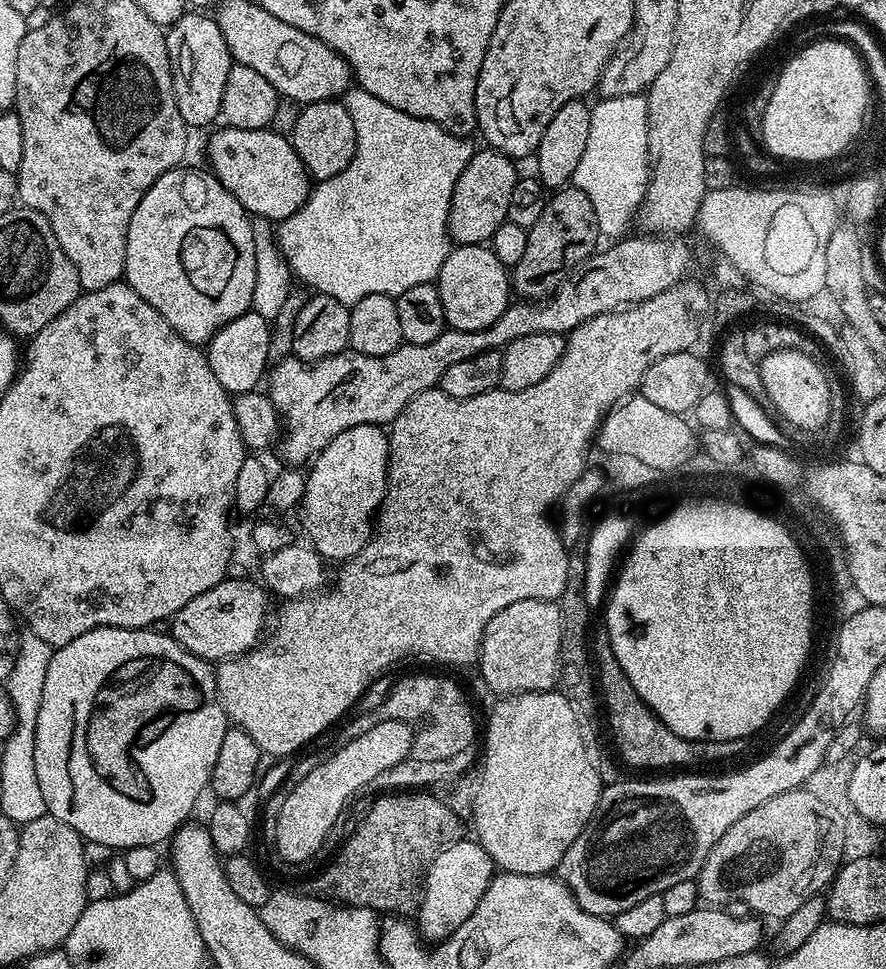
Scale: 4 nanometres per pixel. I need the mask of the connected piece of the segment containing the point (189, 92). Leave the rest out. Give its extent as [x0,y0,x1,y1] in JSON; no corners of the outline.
[166,10,234,130]

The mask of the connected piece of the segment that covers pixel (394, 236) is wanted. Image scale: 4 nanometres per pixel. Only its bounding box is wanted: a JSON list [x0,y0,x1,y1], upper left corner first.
[274,86,474,306]

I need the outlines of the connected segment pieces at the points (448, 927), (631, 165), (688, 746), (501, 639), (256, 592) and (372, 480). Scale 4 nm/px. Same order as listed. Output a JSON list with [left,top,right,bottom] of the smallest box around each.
[[418,838,494,942],[570,93,648,240],[590,626,742,770],[478,600,563,697],[172,578,269,662],[302,424,388,562]]

